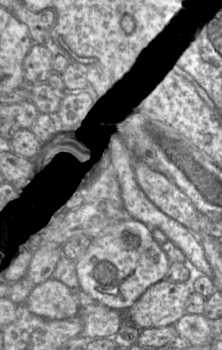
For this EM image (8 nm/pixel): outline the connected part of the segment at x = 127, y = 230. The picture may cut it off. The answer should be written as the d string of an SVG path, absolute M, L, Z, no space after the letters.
M125 218L107 227L97 238L92 239L86 253L76 262L76 272L80 289L96 302L126 312L149 287L164 280L170 265L167 254L153 237L152 228L133 218Z

